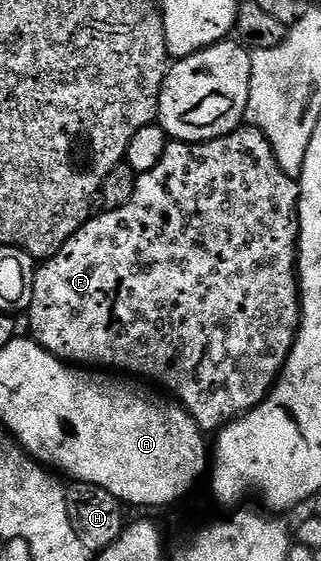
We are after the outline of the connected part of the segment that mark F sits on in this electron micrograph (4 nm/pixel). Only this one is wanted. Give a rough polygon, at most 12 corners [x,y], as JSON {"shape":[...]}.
{"shape":[[171,140],[35,268],[29,336],[203,434],[302,323],[299,182]]}

